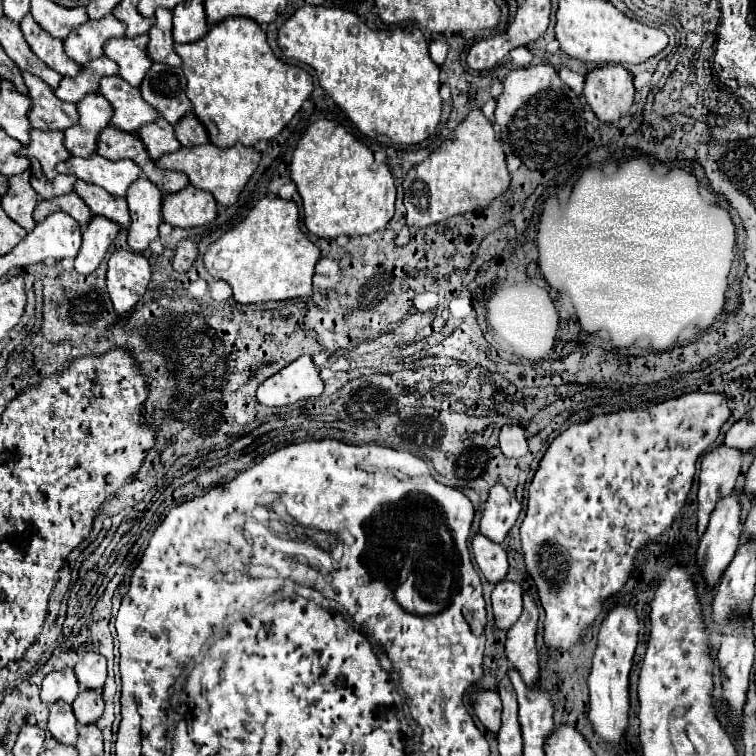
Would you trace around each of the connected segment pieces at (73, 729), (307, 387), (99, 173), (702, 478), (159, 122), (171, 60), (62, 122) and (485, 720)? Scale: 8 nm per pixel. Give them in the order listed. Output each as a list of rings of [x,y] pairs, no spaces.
[[[57,701],[49,713],[49,731],[63,745],[77,743],[77,719],[71,711],[71,705],[65,701]]]
[[[301,355],[257,389],[257,401],[267,407],[281,407],[297,403],[299,399],[319,397],[323,393],[323,381],[309,355]]]
[[[91,153],[89,157],[65,159],[57,163],[57,171],[69,173],[81,181],[99,185],[111,195],[119,195],[119,197],[125,195],[129,183],[133,183],[141,173],[141,169],[129,159],[119,163],[109,163],[109,159],[101,159],[101,155],[97,153]]]
[[[719,445],[709,451],[701,459],[701,473],[699,473],[699,521],[697,521],[697,535],[705,533],[705,525],[709,515],[721,495],[729,495],[735,491],[737,477],[741,473],[741,451]]]
[[[161,117],[149,125],[139,127],[139,131],[135,135],[145,143],[145,151],[149,155],[149,159],[153,159],[153,161],[159,155],[171,153],[181,147],[181,145],[177,145],[177,137],[173,135],[173,127],[169,123],[165,123],[165,119],[161,119]]]
[[[157,9],[155,11],[155,23],[149,29],[149,43],[147,43],[147,55],[151,61],[167,63],[167,65],[181,65],[181,59],[177,59],[177,53],[173,51],[173,21],[169,9]]]
[[[21,71],[21,75],[29,89],[27,95],[31,97],[31,109],[27,113],[31,127],[37,127],[41,131],[65,131],[65,127],[77,123],[77,107],[73,103],[57,99],[49,85],[41,83],[41,79],[29,71]]]
[[[481,689],[469,693],[469,701],[473,705],[473,711],[477,719],[491,731],[497,733],[497,727],[501,725],[501,699],[493,689]]]

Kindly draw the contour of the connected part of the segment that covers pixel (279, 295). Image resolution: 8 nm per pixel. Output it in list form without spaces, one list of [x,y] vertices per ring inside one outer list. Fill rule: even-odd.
[[[263,197],[239,225],[209,245],[203,255],[203,265],[215,279],[223,279],[231,285],[237,303],[263,303],[311,297],[311,279],[319,255],[319,247],[299,229],[297,205],[281,197]]]

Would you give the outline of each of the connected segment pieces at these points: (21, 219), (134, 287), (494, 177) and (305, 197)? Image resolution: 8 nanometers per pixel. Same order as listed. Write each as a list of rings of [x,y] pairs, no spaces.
[[[23,171],[21,175],[13,175],[7,181],[9,181],[9,189],[1,197],[1,207],[15,223],[19,223],[25,231],[31,231],[35,227],[31,213],[39,197],[35,195],[29,183],[29,171]]]
[[[117,249],[107,263],[107,289],[115,311],[129,311],[145,293],[151,281],[149,261],[133,251]]]
[[[471,109],[455,127],[453,137],[447,137],[425,161],[409,169],[403,181],[407,225],[427,227],[459,213],[483,209],[495,197],[507,191],[509,181],[505,153],[495,137],[493,125],[487,121],[481,109]]]
[[[315,121],[299,139],[289,175],[303,201],[305,227],[323,239],[339,235],[369,235],[385,229],[395,211],[395,181],[385,163],[377,163],[371,149],[335,121]]]

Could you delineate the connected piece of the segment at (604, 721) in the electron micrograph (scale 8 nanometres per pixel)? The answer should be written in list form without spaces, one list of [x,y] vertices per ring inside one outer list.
[[[615,605],[607,617],[601,621],[601,629],[597,635],[597,649],[593,655],[593,669],[589,675],[589,689],[591,689],[591,709],[589,719],[593,729],[607,739],[609,743],[621,743],[627,717],[629,717],[629,671],[633,665],[633,653],[637,647],[639,635],[639,619],[633,607],[629,605]]]

